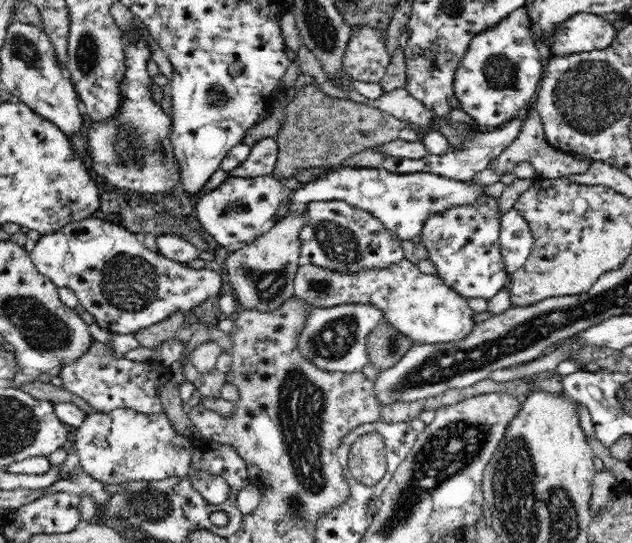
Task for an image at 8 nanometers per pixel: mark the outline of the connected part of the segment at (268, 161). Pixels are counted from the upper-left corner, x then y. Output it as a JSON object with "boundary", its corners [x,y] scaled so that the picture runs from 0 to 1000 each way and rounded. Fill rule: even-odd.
{"boundary":[[[415,254],[397,269],[392,293],[370,315],[361,317],[361,324],[386,328],[430,324],[440,297],[440,280],[438,260],[434,254]]]}

